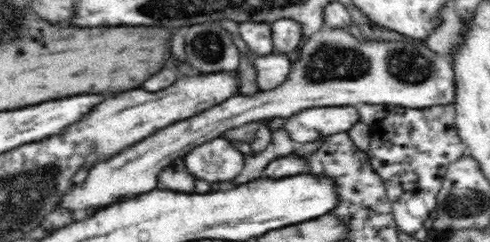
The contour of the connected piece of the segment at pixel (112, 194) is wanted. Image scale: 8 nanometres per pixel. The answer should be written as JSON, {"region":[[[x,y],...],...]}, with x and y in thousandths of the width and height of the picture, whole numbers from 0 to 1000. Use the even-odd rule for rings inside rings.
{"region":[[[659,107],[633,165],[618,182],[612,248],[594,273],[590,314],[565,364],[545,376],[496,393],[484,388],[463,401],[453,426],[441,430],[390,488],[347,512],[320,533],[308,562],[286,579],[280,595],[251,616],[235,649],[214,665],[196,669],[182,702],[173,748],[159,764],[145,764],[124,810],[116,851],[145,868],[151,880],[169,880],[178,860],[200,864],[239,835],[241,814],[267,818],[324,777],[324,711],[351,674],[357,653],[378,645],[394,612],[443,570],[488,521],[516,500],[539,496],[553,483],[590,488],[614,450],[627,442],[657,442],[659,434],[716,434],[782,430],[794,438],[824,438],[827,446],[861,450],[892,434],[924,434],[929,413],[929,298],[922,236],[904,236],[880,211],[867,169],[847,174],[761,174],[731,165],[708,120],[673,116]]]}

